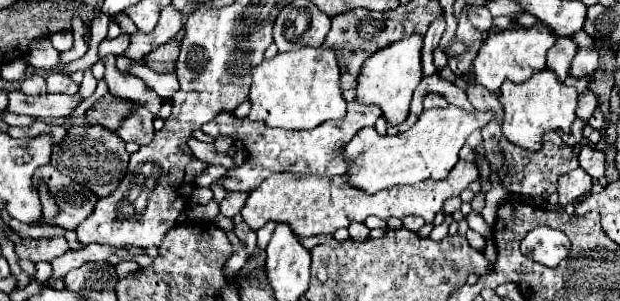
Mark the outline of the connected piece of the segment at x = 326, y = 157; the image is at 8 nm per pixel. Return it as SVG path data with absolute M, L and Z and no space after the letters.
M355 101L349 103L347 117L343 121L327 121L325 125L319 125L313 131L285 131L285 129L271 129L263 125L263 121L249 121L249 119L237 119L231 113L219 113L213 121L203 125L203 133L211 137L231 137L233 141L241 141L249 159L243 163L243 167L227 169L223 177L217 179L217 183L225 191L245 191L251 193L263 183L263 169L271 173L289 171L295 175L341 175L347 169L347 161L343 161L343 147L353 139L353 135L369 125L375 125L381 111L375 105L359 105Z

